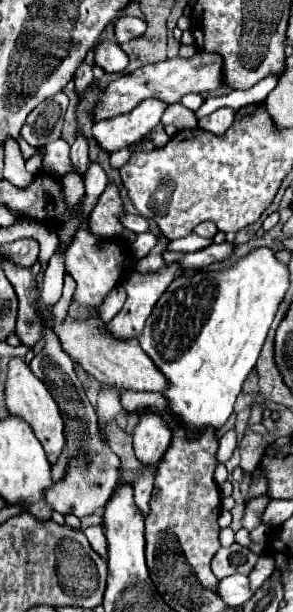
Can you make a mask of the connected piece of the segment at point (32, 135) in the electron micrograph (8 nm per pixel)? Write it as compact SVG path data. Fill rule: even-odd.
M64 92L54 94L54 98L46 98L42 106L36 106L34 112L28 114L20 134L34 148L58 140L64 126L66 110L68 110L68 96Z

